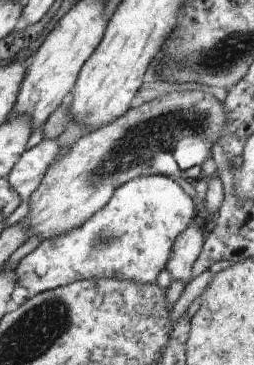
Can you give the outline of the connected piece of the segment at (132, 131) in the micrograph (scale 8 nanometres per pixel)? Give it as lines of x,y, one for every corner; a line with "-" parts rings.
215,90
170,92
137,108
132,107
128,113
115,119
112,123
86,133
70,147
69,152
61,160
54,162
49,167
40,187
32,194
29,203
30,212
26,217
31,235
38,233
39,237
45,240
80,227
86,223
87,219
110,203
119,187
142,175
164,174
174,179
183,177
193,183
197,181
198,177
202,175
201,165
183,170
174,157
177,142
183,137
192,135
194,123
196,123
196,133
204,131
204,135
210,135
210,141
218,142
223,137
223,131
229,123
229,113
224,98
221,98

